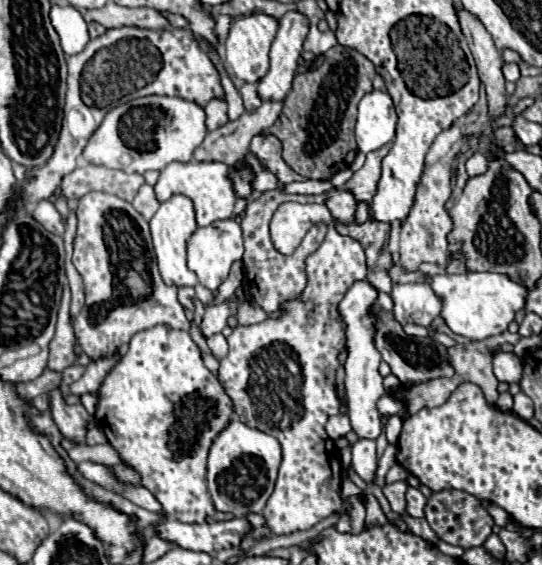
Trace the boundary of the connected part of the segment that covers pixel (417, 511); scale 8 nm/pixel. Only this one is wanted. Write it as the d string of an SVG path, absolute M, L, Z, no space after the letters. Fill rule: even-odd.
M408 486L408 490L406 490L406 502L408 502L406 514L410 514L412 518L422 518L422 516L424 516L426 496L424 496L424 494L422 494L418 488Z

